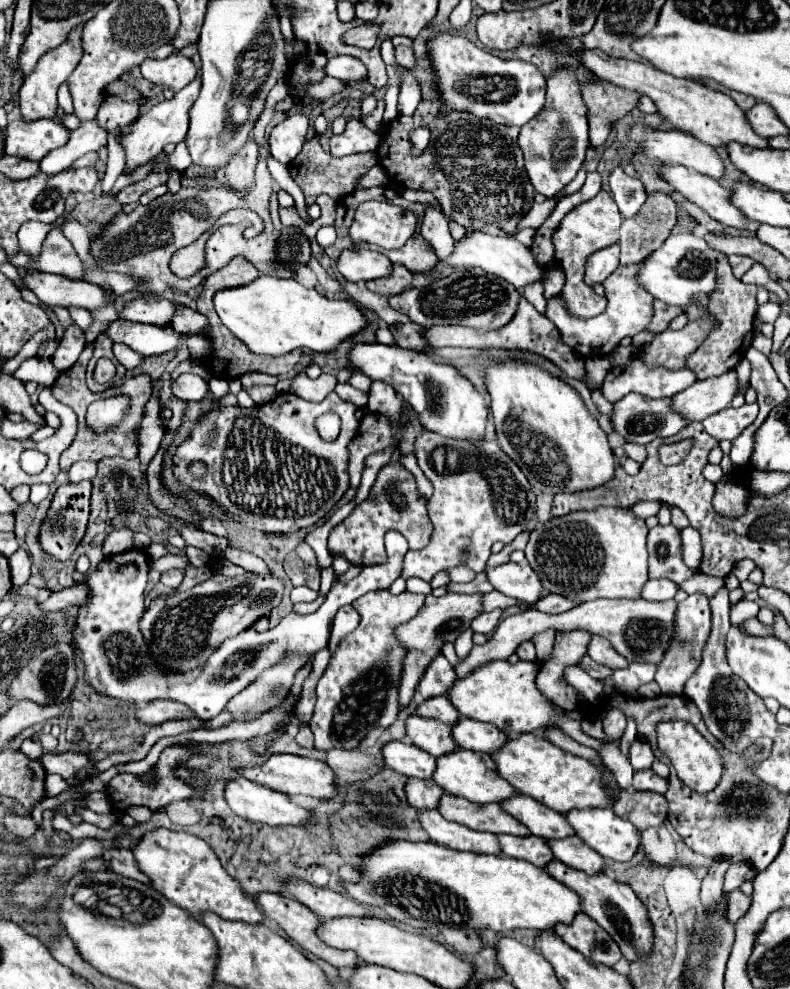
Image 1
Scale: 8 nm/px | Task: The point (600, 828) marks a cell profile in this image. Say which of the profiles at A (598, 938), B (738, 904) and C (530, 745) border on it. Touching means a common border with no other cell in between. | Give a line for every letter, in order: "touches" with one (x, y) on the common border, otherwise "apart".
A: apart
B: apart
C: touches (585, 808)

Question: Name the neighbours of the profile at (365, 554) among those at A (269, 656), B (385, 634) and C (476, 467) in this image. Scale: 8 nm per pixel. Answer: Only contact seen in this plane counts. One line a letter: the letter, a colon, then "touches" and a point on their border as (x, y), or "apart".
A: touches (385, 546)
B: apart
C: touches (432, 528)

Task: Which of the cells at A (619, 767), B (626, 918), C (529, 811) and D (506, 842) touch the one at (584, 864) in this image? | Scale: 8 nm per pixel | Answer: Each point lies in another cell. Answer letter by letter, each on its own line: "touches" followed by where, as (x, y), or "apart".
A: apart
B: touches (577, 868)
C: touches (560, 837)
D: touches (550, 849)

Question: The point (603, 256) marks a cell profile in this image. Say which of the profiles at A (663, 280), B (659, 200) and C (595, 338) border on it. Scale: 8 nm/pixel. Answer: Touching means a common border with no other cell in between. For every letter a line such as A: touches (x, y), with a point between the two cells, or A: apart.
A: apart
B: touches (619, 253)
C: touches (610, 273)

